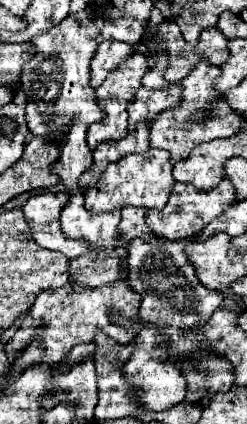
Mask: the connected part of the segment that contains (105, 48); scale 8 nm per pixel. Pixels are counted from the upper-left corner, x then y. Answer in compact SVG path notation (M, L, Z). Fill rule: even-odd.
M118 40L102 42L90 62L90 86L96 90L100 82L104 82L106 74L110 74L110 70L116 70L116 64L128 60L128 54L132 54L130 44Z

